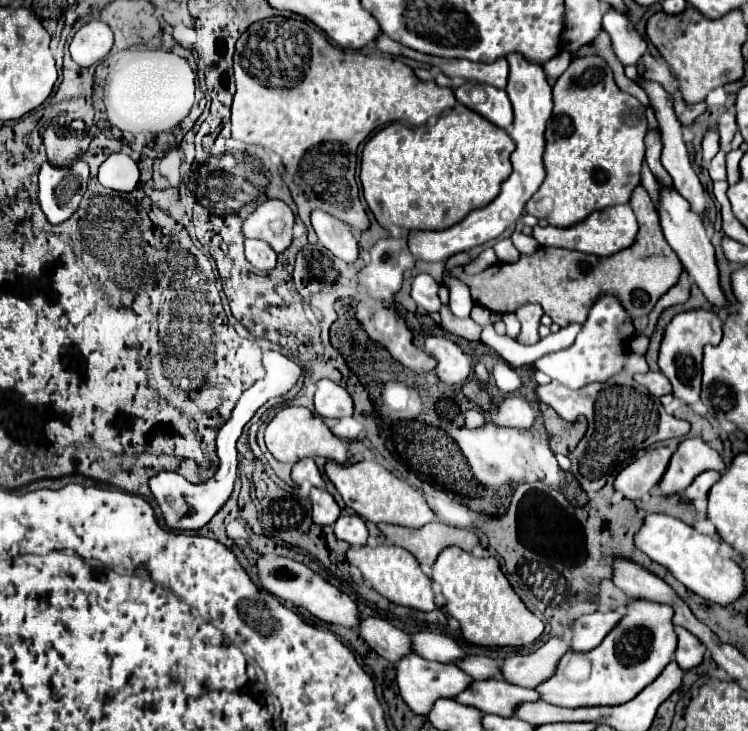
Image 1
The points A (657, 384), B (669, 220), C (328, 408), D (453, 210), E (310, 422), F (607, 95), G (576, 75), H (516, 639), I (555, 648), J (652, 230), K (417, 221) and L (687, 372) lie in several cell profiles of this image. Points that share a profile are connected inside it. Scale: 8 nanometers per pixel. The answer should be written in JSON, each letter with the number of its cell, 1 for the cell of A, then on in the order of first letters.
{"A":1,"B":2,"C":3,"D":4,"E":5,"F":6,"G":6,"H":7,"I":8,"J":9,"K":4,"L":10}

